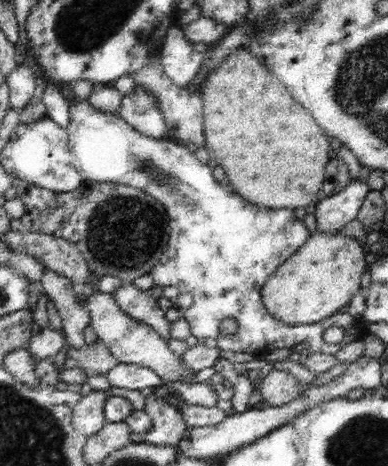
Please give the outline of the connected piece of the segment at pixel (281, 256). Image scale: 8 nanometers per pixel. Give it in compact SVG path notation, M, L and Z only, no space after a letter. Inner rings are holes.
M75 98L68 103L68 106L70 122L66 127L66 133L69 137L74 164L82 179L127 184L143 190L165 205L170 219L169 241L158 262L148 273L157 286L163 288L173 286L179 289L179 293L191 293L193 303L189 308L183 310L183 317L190 323L191 333L197 337L200 343L203 339L211 337L211 339L215 339L219 349L264 356L273 349L291 349L293 353L293 349L298 343L308 341L311 353L335 355L347 343L361 340L363 333L366 334L368 324L361 317L351 317L347 312L337 312L312 325L287 326L283 322L277 321L264 306L261 291L265 287L269 275L279 265L285 263L312 234L303 220L295 216L292 209L260 208L258 205L245 201L235 193L227 179L221 181L215 179L213 169L207 164L199 162L195 153L185 143L146 137L135 131L129 123L123 121L119 114L105 113L91 105L89 100ZM229 317L233 317L239 323L239 333L233 337L225 337L219 333L219 323ZM333 325L343 327L344 338L339 343L329 344L325 342L323 334L327 328Z

